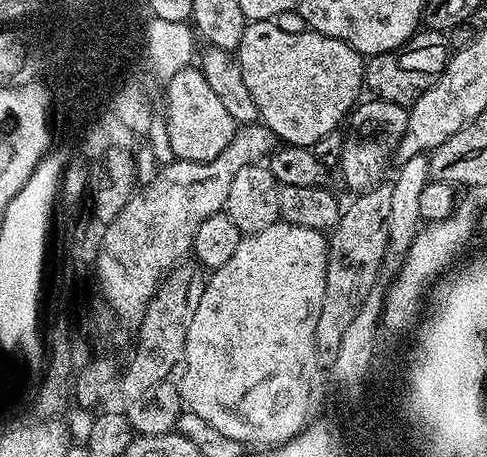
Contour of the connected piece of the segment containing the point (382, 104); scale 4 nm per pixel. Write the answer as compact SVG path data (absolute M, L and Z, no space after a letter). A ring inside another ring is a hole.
M369 98L358 103L347 117L344 125L344 144L339 163L339 171L345 175L345 184L354 188L354 193L362 193L376 187L386 179L385 167L394 159L400 140L407 128L406 105Z

